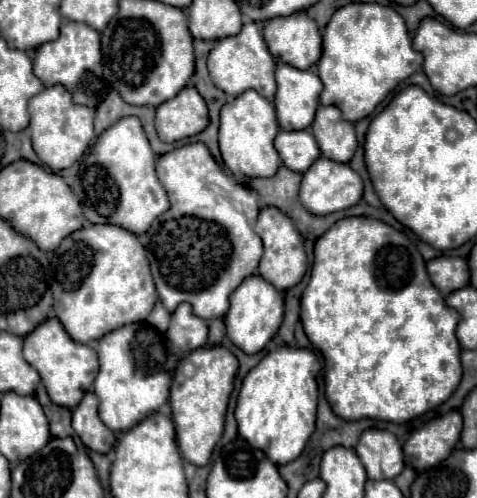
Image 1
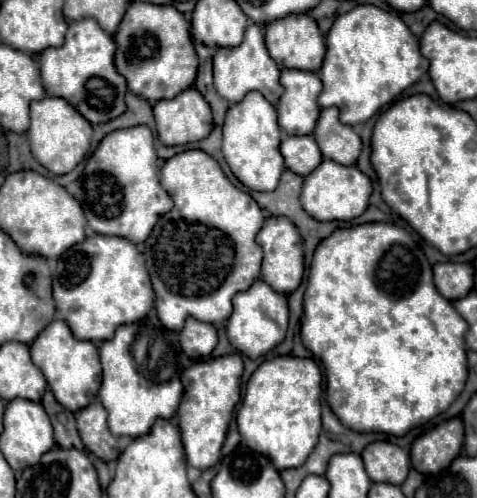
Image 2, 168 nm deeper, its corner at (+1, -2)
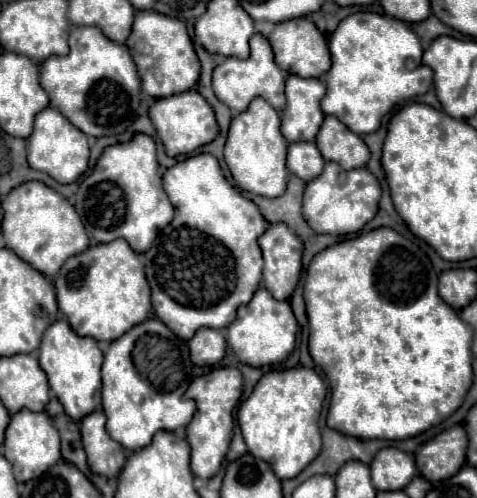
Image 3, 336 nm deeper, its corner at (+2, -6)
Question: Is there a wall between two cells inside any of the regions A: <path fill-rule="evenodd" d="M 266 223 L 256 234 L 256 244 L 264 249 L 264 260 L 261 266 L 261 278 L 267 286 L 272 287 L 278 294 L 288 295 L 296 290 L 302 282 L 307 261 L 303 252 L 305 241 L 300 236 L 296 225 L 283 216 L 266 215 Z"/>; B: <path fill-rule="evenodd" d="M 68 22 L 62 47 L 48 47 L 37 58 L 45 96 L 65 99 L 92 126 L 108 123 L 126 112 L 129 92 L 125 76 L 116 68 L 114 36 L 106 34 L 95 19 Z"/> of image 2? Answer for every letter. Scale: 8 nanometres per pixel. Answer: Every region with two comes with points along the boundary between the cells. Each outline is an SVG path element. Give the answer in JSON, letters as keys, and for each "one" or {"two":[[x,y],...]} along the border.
{"A":"one","B":"one"}

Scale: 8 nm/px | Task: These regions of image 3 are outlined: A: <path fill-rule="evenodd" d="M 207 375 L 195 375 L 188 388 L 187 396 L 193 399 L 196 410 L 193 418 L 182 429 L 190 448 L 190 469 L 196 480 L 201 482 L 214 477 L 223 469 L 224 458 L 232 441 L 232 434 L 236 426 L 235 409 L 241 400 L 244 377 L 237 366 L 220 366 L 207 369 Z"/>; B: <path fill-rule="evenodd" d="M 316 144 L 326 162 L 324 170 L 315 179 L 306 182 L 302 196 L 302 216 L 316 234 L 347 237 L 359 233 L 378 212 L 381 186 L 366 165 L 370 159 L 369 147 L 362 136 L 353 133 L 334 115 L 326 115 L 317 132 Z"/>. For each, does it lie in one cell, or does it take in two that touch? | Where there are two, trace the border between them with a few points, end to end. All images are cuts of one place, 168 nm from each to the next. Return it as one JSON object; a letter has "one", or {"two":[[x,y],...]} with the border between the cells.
{"A":"one","B":{"two":[[326,162],[336,162],[345,170],[357,167],[365,168]]}}

